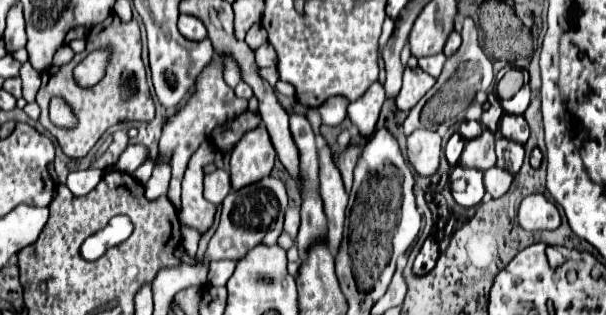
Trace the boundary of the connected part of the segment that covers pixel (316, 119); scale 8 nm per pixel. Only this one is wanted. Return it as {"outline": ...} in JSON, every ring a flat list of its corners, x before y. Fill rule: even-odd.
{"outline":[[307,109,307,119,315,131,317,139,317,153,319,153,319,195,323,201,323,209,329,223,329,251,335,255,341,235,343,235,343,221,345,221,345,207,347,207,347,191,341,181,341,173,333,161,331,149,327,141,321,137,321,115,319,109]]}

